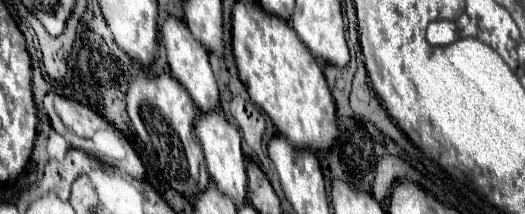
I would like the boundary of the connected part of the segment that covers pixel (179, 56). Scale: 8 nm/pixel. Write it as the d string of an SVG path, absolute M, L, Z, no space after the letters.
M167 17L161 33L163 33L163 45L167 49L167 61L169 61L173 77L187 89L187 93L191 95L191 99L201 111L215 109L219 105L219 89L217 89L217 81L209 65L207 49L201 43L197 43L193 33L189 33L189 27L177 17Z

